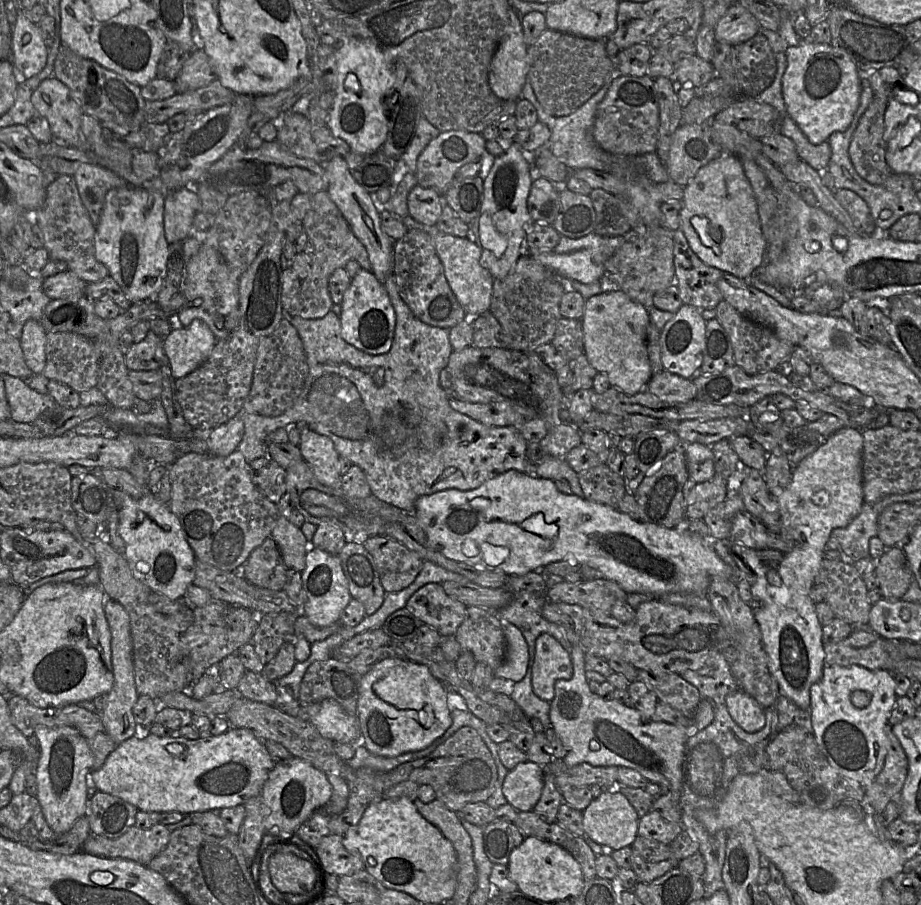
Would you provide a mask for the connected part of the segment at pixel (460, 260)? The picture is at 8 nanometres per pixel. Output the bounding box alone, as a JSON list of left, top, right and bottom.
[422,225,494,317]

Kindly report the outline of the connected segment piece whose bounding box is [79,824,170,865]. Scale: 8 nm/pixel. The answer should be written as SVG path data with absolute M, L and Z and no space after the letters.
M156 824L148 829L133 826L115 839L91 835L79 851L147 865L164 850L169 842L169 837L170 831L163 824Z

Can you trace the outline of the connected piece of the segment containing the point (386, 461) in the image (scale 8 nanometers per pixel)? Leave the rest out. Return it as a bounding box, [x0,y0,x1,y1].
[238,273,528,512]

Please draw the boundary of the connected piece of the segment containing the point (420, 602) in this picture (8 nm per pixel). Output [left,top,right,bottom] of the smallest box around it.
[405,583,468,637]

